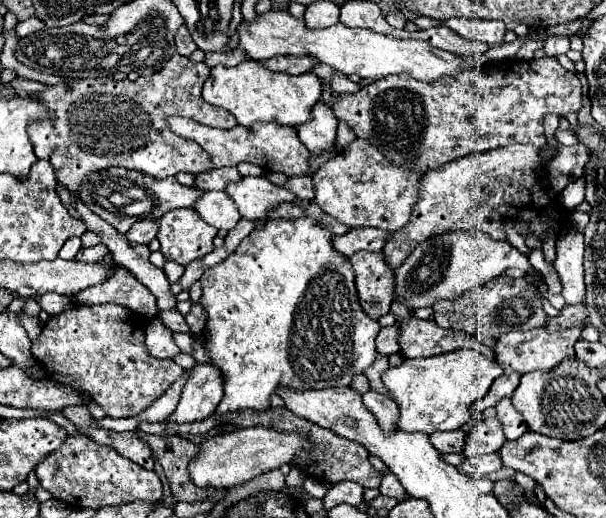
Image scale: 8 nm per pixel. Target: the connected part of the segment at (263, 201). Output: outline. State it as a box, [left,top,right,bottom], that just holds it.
[227,177,297,219]

